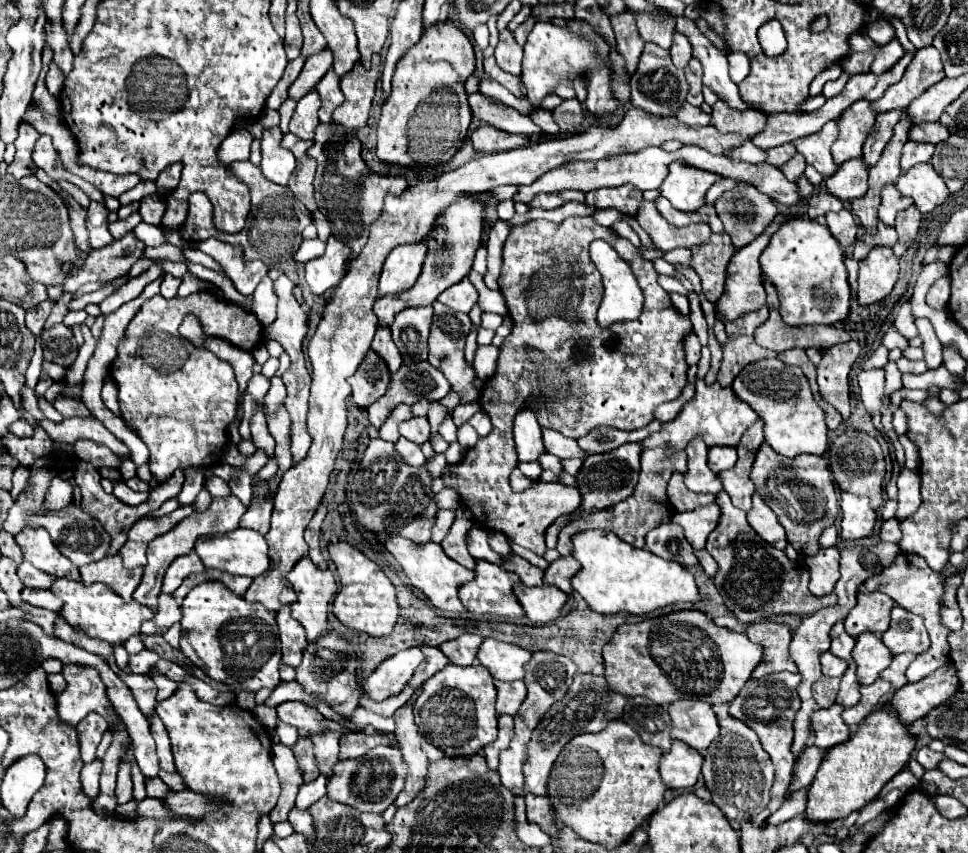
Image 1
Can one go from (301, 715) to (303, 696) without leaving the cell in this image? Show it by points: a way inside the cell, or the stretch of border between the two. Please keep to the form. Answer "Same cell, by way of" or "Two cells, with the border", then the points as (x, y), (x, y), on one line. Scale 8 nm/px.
Two cells, with the border (276, 707), (282, 704), (282, 702), (300, 701), (306, 706), (317, 710), (320, 714), (325, 715), (327, 719), (345, 726)

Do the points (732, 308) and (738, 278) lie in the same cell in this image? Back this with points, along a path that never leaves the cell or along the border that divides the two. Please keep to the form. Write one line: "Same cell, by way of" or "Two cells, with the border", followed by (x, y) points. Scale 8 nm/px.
Same cell, by way of (739, 294)

